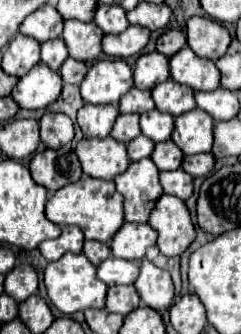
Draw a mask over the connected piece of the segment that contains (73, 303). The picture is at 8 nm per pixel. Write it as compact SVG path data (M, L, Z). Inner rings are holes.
M65 254L45 268L45 288L53 306L63 314L73 314L87 308L105 308L107 286L95 276L95 266L83 254Z

